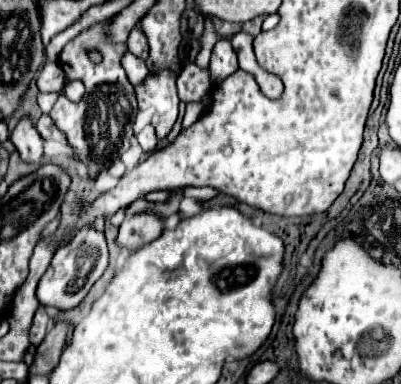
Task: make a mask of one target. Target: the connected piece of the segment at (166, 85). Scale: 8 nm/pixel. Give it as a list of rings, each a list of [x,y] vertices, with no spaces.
[[[160,72],[148,76],[140,86],[136,86],[140,110],[152,112],[152,126],[156,128],[158,140],[164,140],[172,130],[178,118],[178,90],[176,90],[178,72]]]

